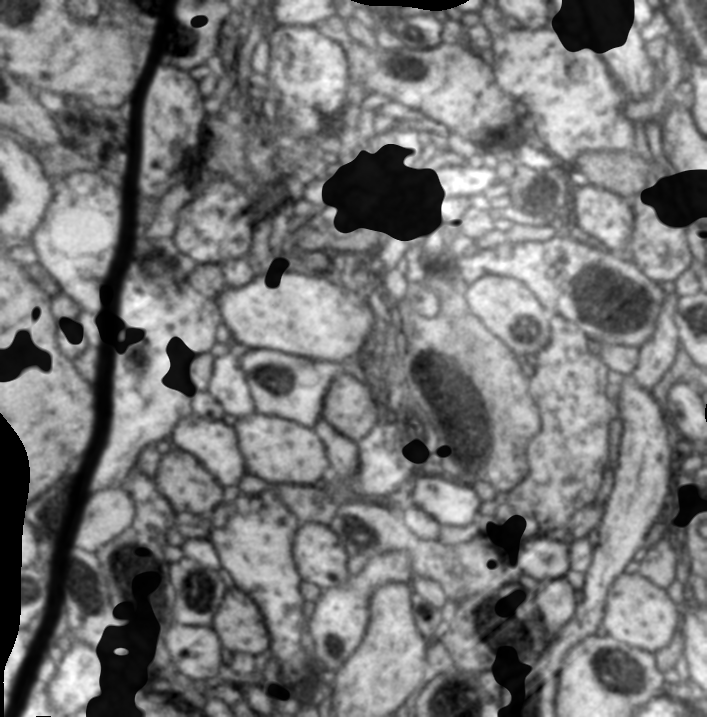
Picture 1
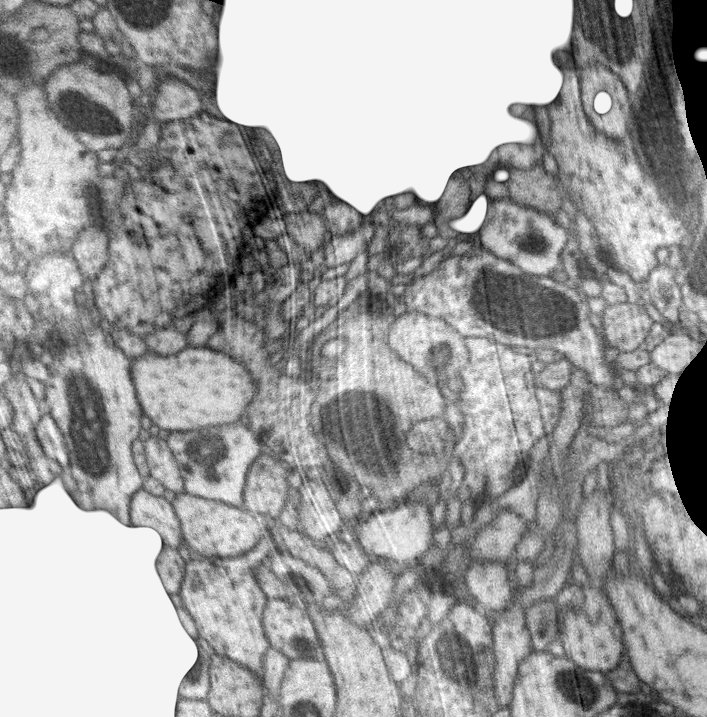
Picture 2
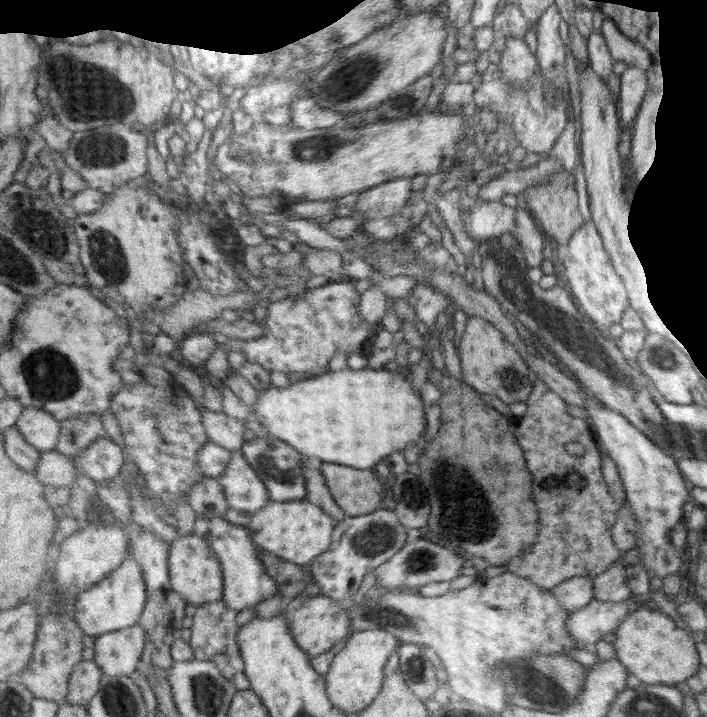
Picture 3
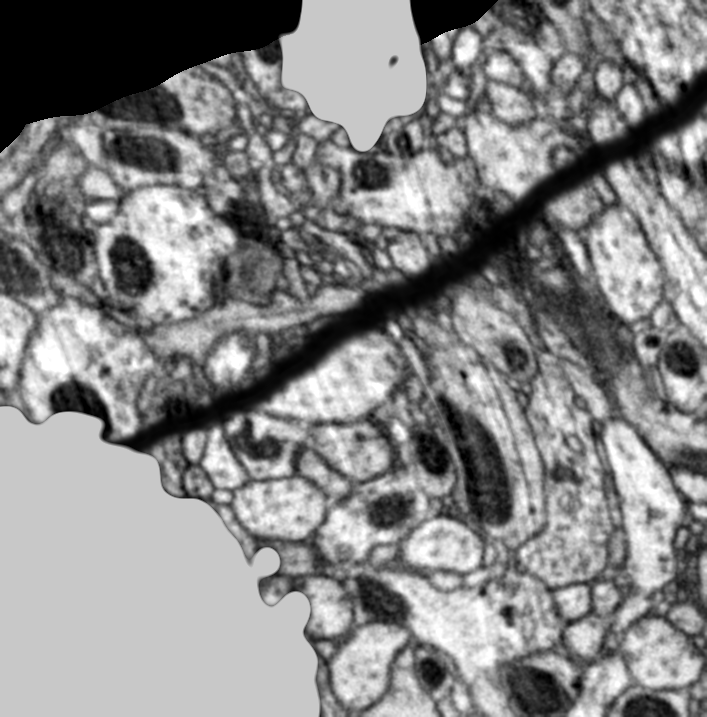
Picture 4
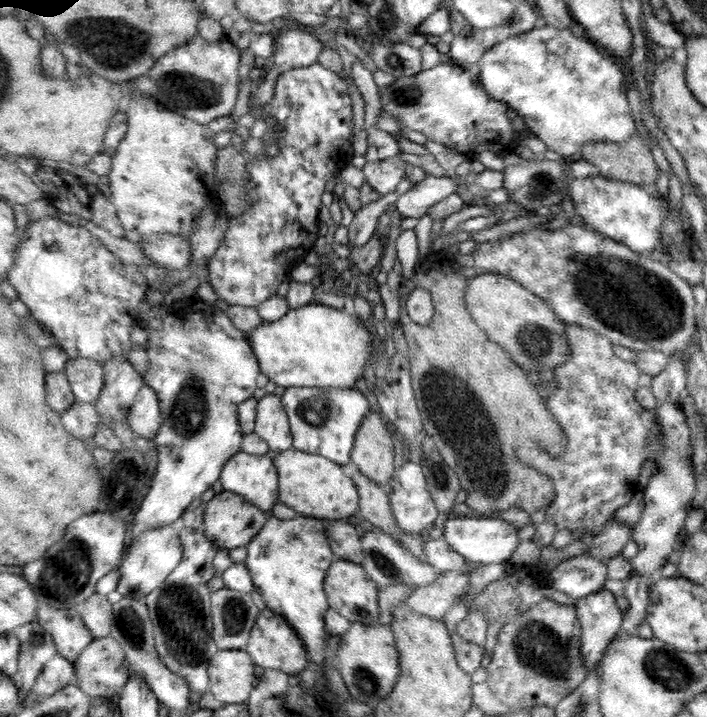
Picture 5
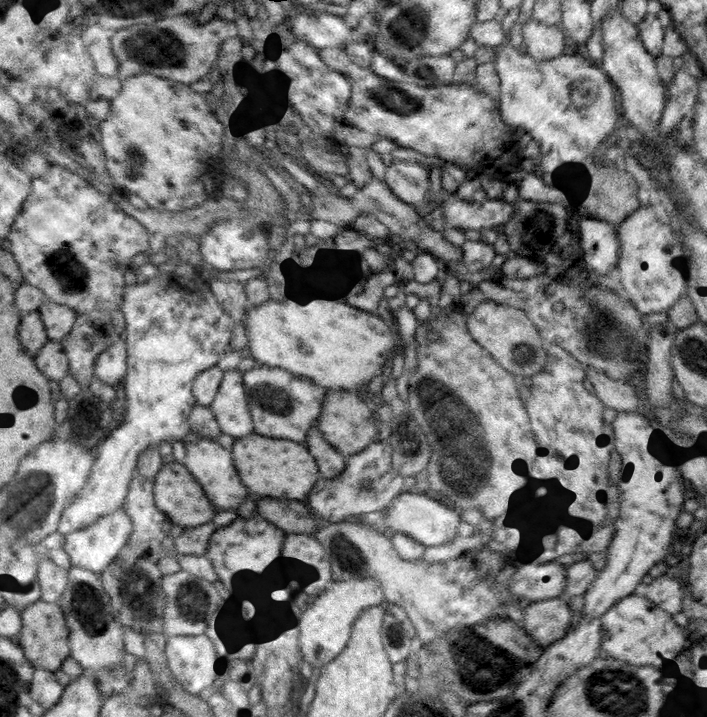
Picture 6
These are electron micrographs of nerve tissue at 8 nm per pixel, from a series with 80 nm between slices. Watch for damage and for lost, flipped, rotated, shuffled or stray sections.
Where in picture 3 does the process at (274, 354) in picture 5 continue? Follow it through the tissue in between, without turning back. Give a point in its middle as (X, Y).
(352, 419)

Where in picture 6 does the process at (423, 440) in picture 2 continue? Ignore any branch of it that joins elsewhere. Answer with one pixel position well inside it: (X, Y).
(567, 417)

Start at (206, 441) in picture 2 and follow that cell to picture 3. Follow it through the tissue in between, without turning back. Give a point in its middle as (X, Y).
(277, 462)

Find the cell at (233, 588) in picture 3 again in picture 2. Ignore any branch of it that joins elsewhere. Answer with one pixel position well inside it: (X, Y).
(160, 519)

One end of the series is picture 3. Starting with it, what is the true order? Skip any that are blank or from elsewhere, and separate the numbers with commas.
3, 4, 6, 1, 5, 2

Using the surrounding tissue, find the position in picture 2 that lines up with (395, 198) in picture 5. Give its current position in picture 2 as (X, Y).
(322, 247)

